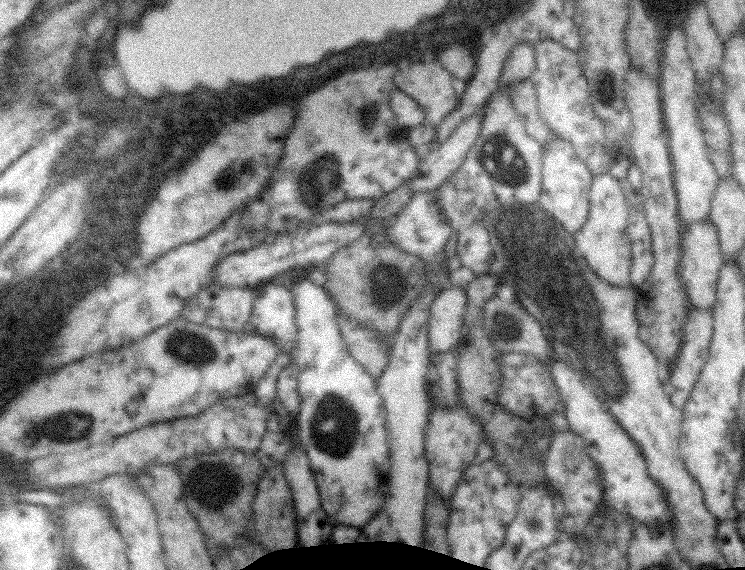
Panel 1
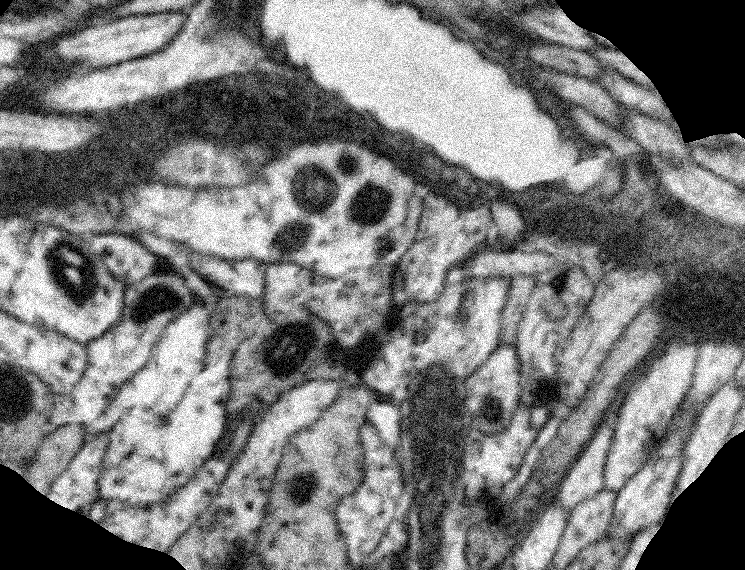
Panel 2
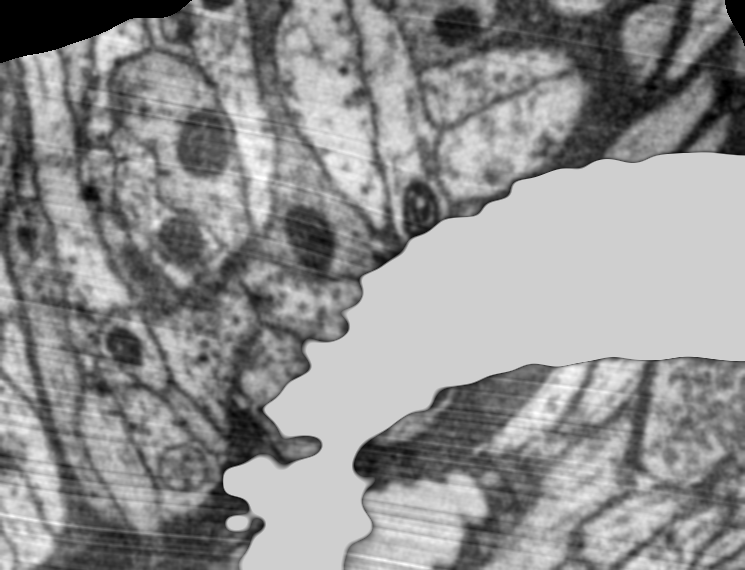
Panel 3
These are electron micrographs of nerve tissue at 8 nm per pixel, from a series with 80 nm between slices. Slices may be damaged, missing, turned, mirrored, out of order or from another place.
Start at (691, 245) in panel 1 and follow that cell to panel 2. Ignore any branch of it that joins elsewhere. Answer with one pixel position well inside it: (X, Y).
(542, 544)

